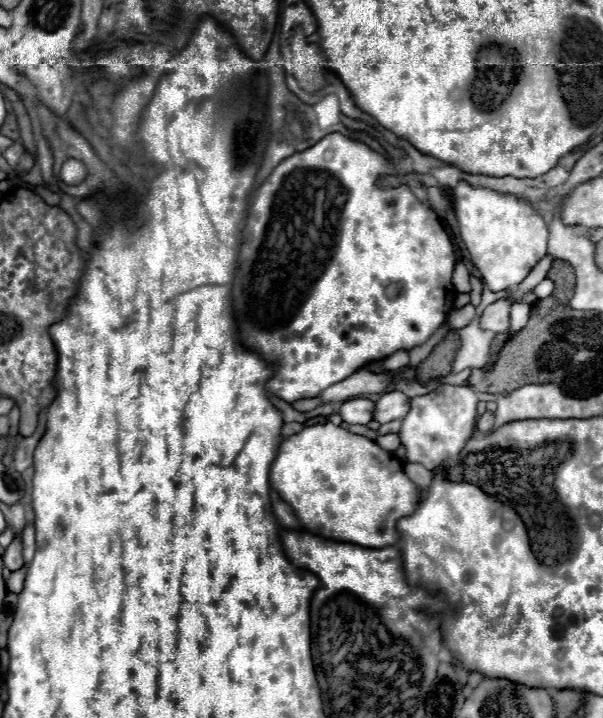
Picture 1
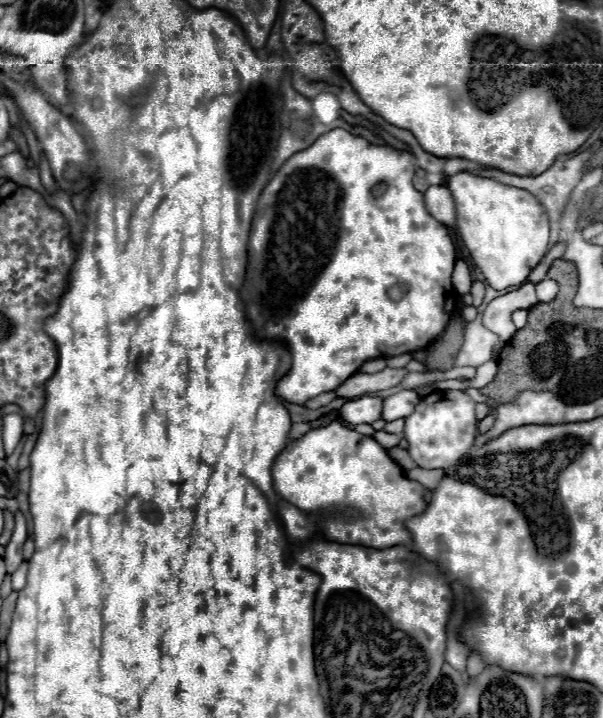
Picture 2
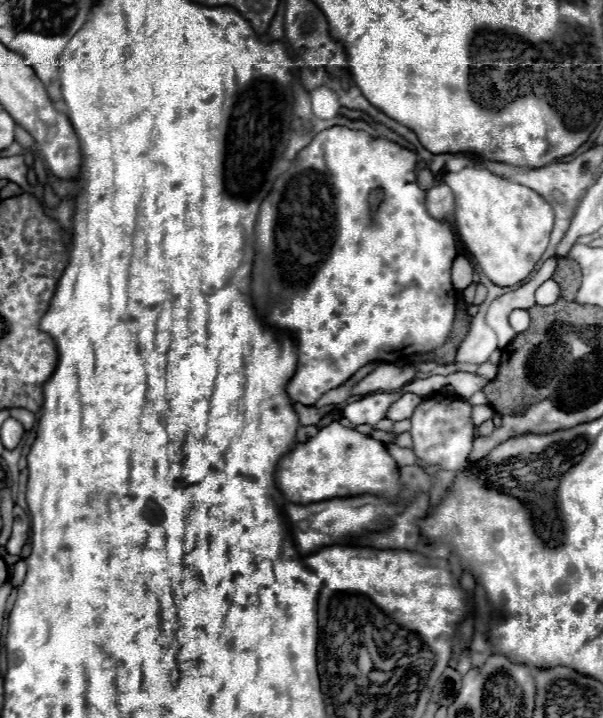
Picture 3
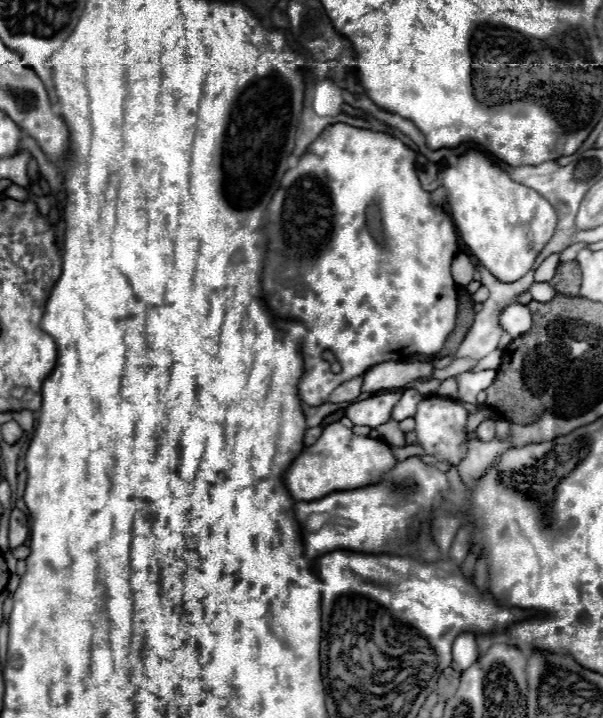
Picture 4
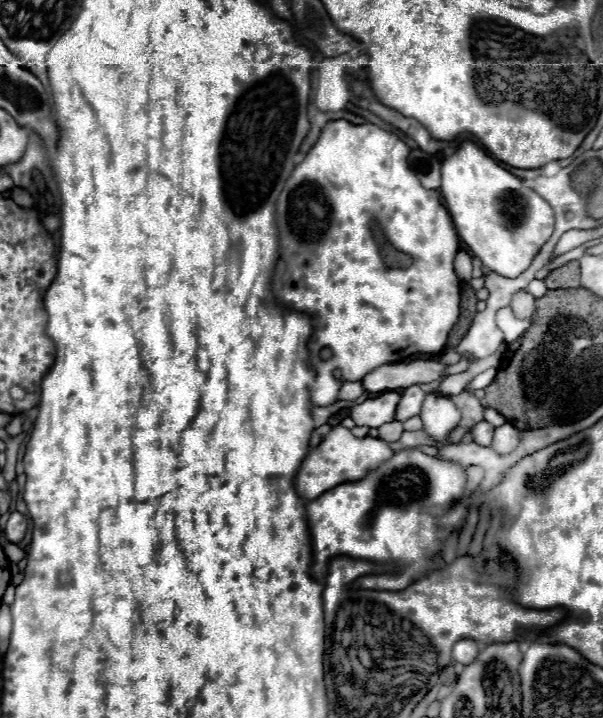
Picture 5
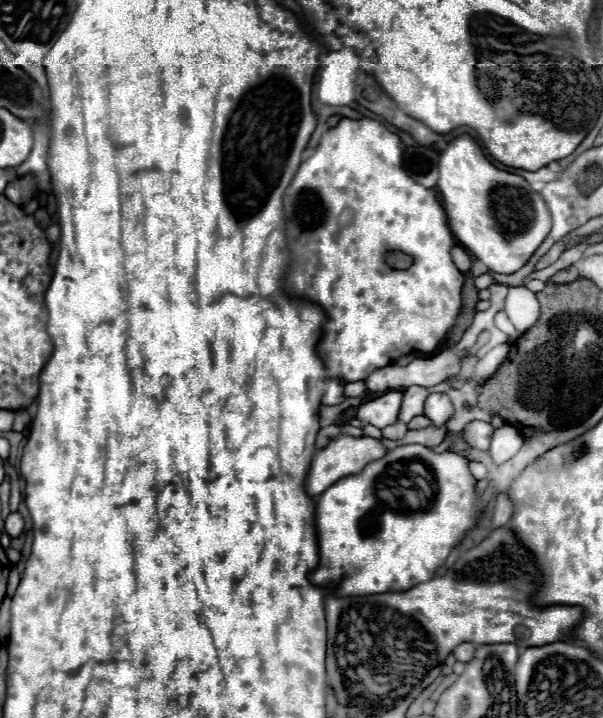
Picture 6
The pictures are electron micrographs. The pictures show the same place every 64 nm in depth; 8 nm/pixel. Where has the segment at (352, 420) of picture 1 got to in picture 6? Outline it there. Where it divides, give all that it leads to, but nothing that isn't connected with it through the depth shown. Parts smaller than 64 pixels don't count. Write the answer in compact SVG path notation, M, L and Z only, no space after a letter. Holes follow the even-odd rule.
M386 392L384 396L358 406L356 418L362 420L364 424L384 428L398 420L400 402L402 402L402 392Z

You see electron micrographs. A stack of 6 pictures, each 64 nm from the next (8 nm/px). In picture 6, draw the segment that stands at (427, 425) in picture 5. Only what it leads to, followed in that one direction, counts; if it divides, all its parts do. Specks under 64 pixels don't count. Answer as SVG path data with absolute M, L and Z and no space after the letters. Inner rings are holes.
M428 394L424 402L424 416L434 426L444 426L454 414L454 406L446 394Z

